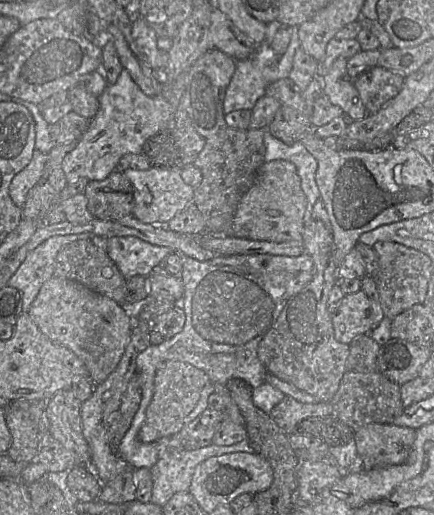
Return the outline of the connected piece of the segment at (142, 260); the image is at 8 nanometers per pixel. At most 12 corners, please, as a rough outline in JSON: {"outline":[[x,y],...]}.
{"outline":[[132,236],[107,240],[126,280],[148,277],[172,252]]}

